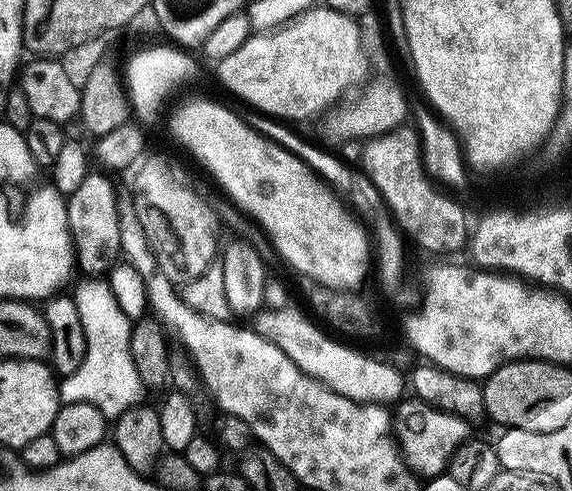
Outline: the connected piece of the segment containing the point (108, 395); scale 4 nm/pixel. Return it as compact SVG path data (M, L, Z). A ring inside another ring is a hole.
M97 277L87 279L73 291L73 296L85 329L86 355L81 367L60 382L60 400L64 404L89 402L107 418L117 418L125 410L140 404L145 392L129 345L132 320L121 311L106 280Z

